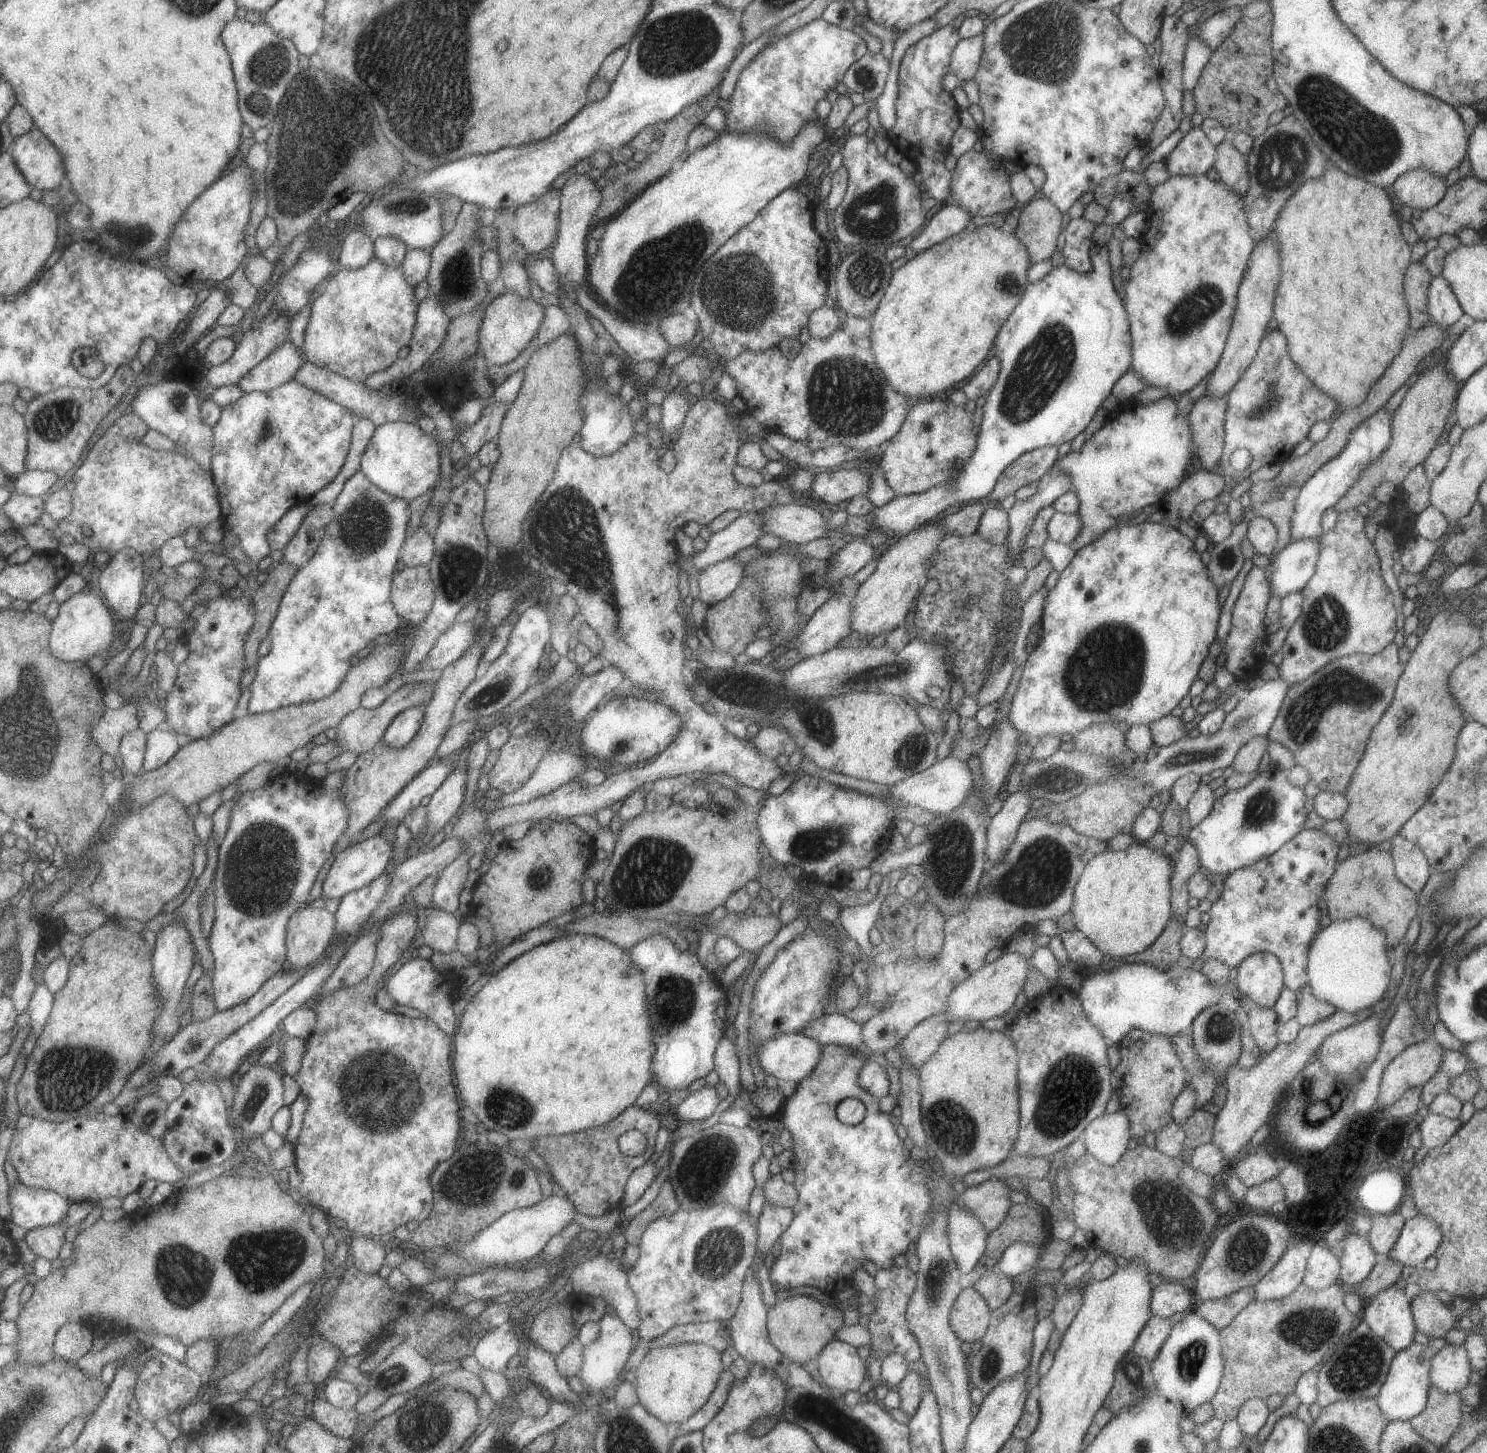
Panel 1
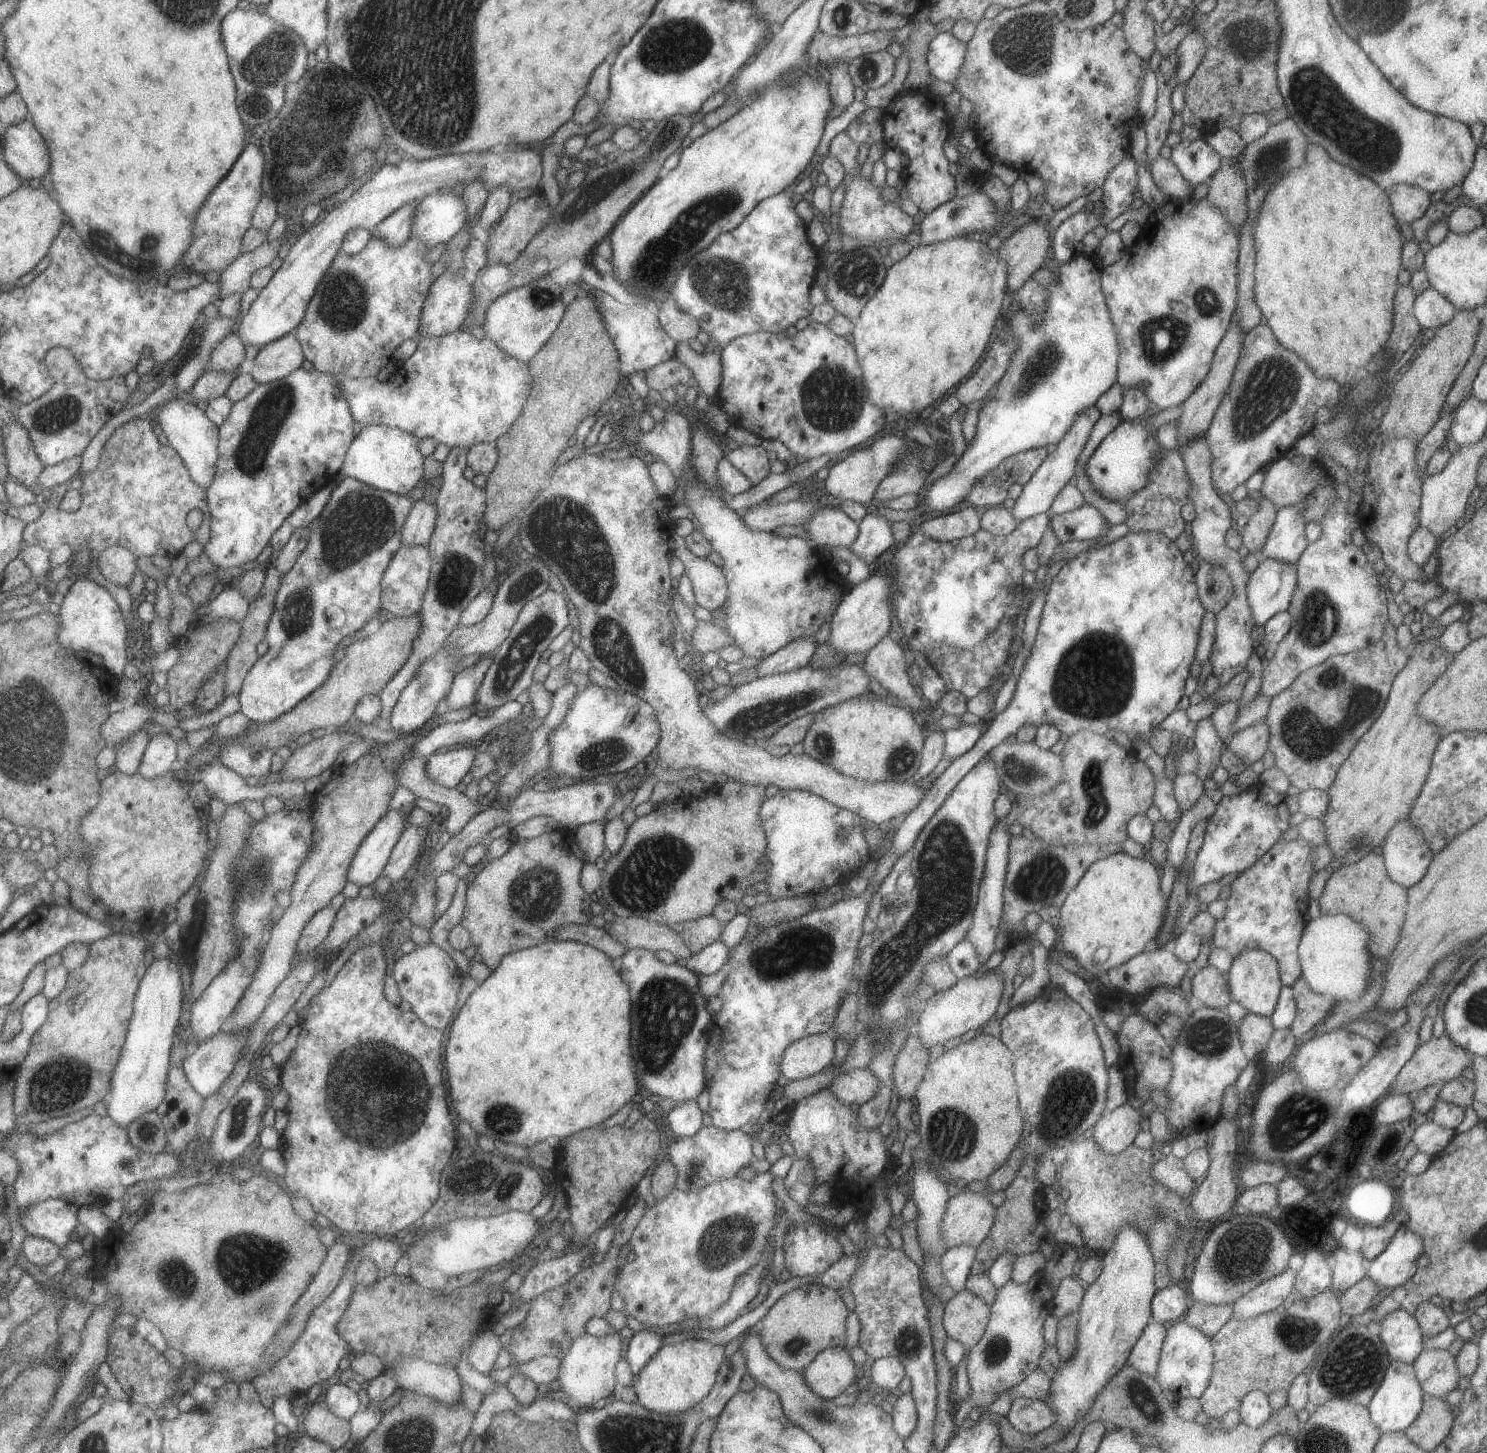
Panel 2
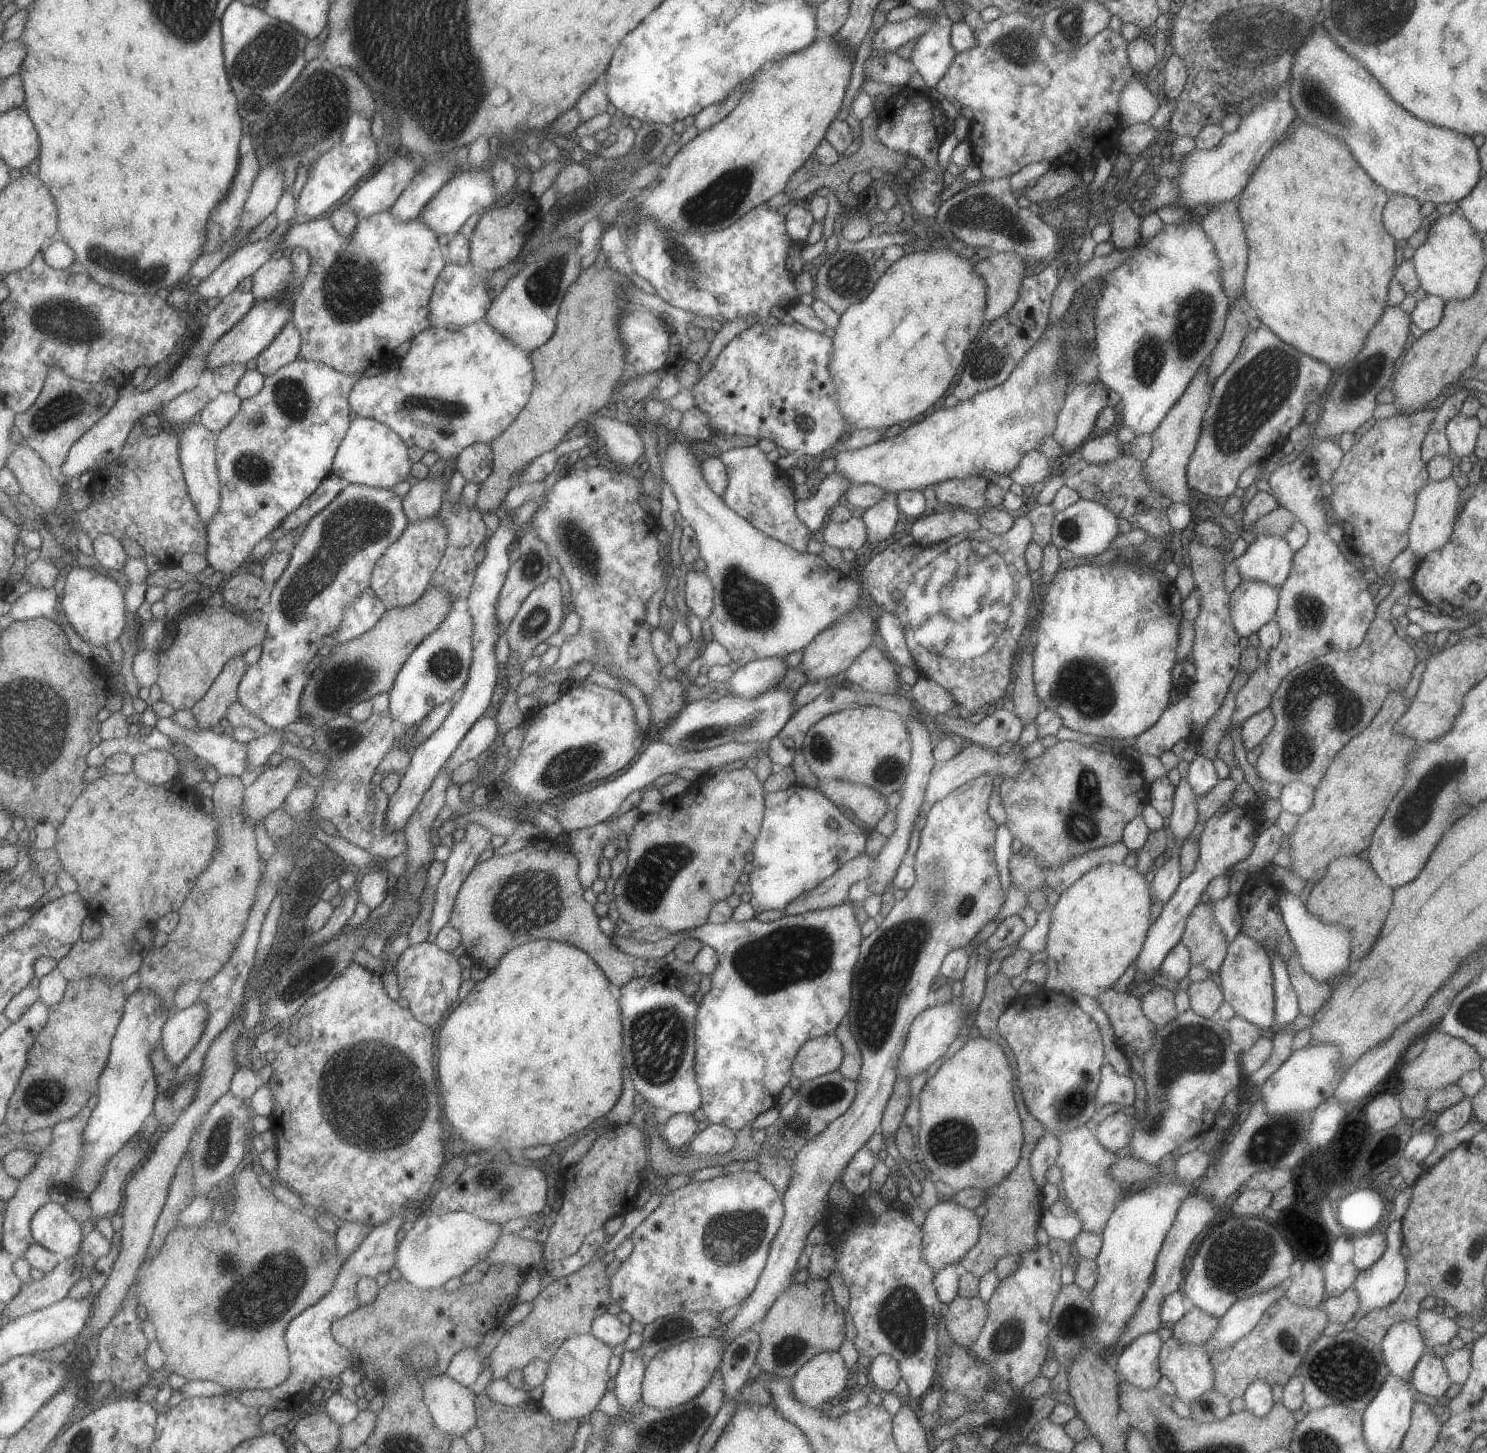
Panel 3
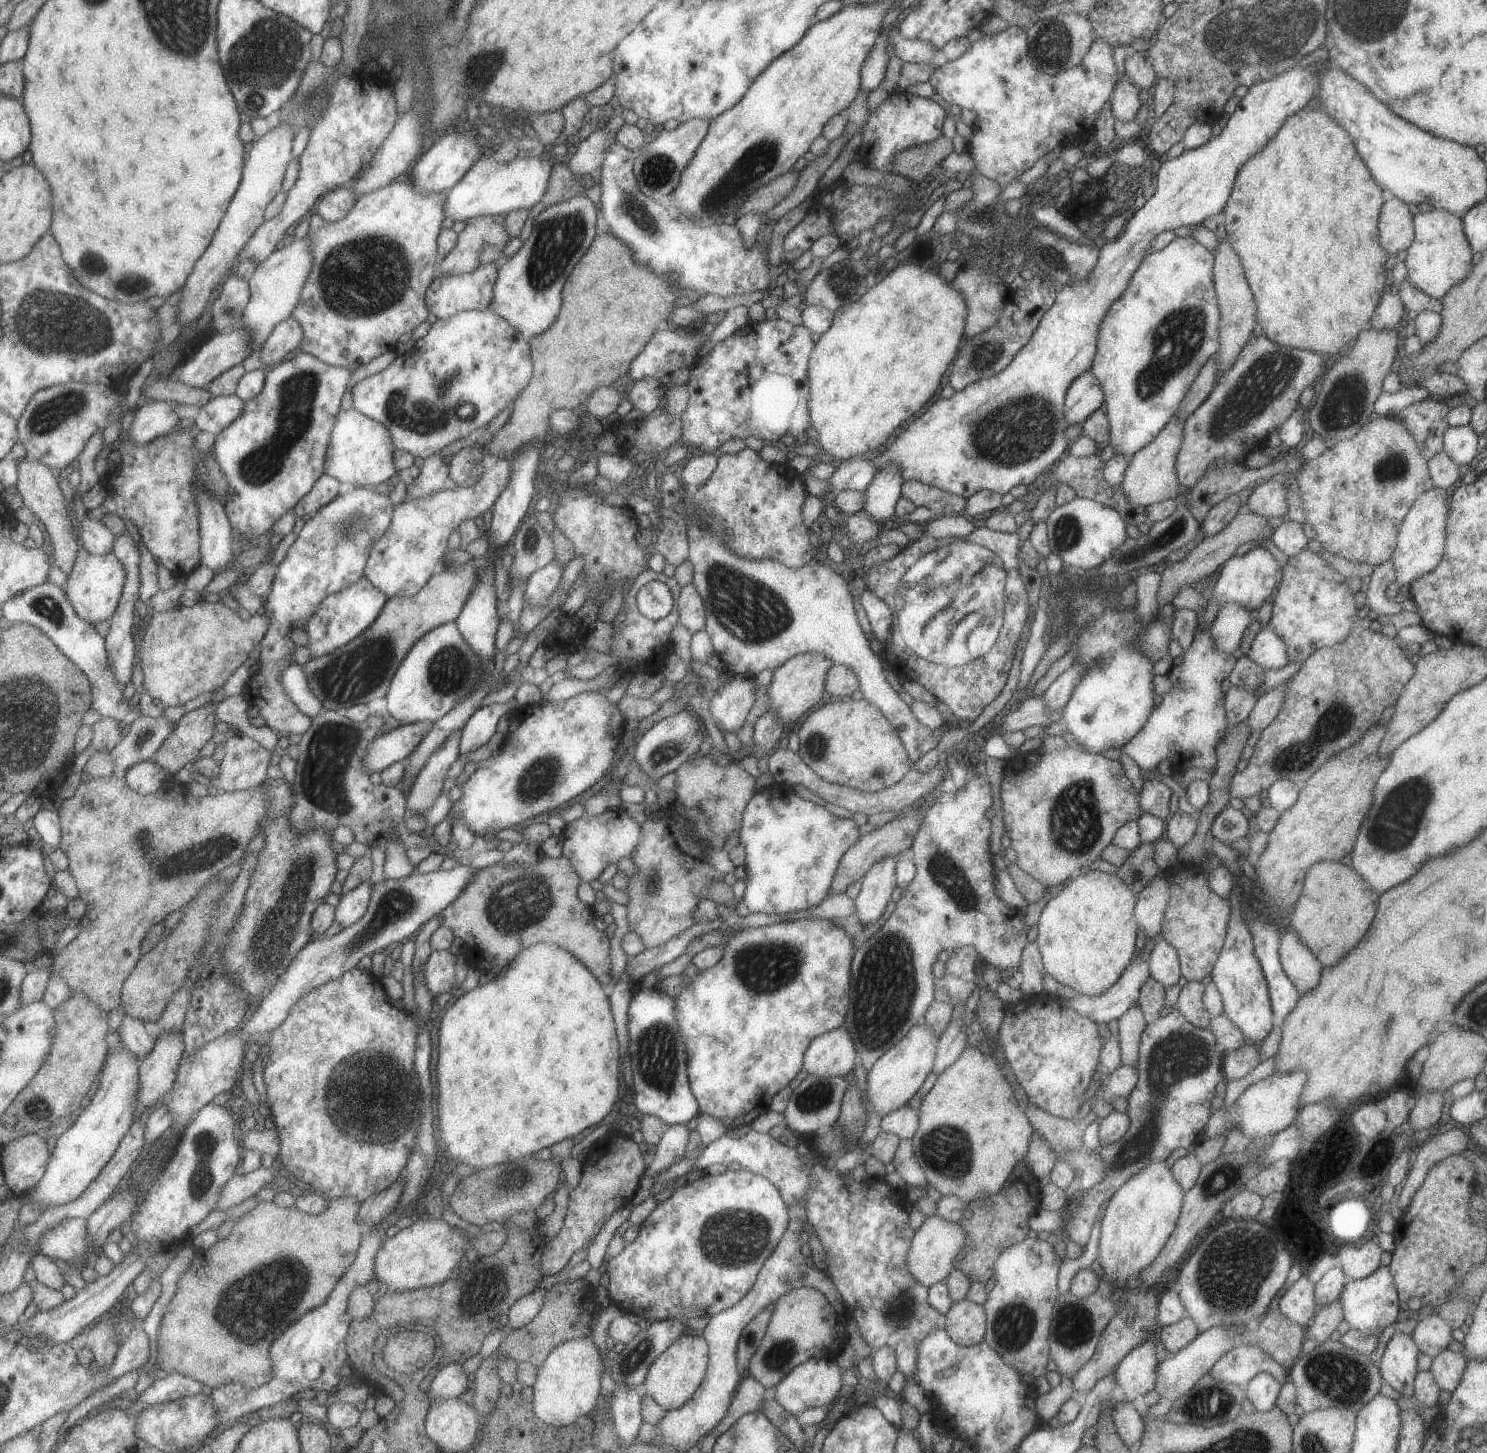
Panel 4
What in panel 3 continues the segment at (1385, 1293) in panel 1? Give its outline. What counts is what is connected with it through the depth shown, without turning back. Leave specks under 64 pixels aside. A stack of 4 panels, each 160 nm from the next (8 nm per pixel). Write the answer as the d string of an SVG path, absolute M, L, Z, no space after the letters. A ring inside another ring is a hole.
M1398 1321L1391 1325L1380 1347L1390 1372L1407 1381L1412 1378L1415 1364L1428 1350L1421 1330L1412 1321Z

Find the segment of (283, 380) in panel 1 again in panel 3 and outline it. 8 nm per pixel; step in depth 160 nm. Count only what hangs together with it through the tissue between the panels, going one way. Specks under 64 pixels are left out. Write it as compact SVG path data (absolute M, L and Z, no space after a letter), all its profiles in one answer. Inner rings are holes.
M292 320L278 338L257 358L257 369L267 377L302 358L303 336Z

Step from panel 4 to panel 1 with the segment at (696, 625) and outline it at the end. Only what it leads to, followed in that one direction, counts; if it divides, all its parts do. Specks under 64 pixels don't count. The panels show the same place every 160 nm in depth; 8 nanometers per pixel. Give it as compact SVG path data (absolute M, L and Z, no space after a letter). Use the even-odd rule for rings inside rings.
M735 557L717 562L705 568L697 578L699 580L699 597L707 604L713 605L724 600L746 576L746 565Z

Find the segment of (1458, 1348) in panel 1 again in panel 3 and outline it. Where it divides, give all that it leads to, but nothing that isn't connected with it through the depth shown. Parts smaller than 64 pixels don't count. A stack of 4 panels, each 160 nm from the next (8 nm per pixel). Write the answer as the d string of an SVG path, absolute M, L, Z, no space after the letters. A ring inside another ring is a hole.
M1426 1351L1412 1371L1412 1384L1417 1392L1440 1399L1452 1383L1444 1361Z

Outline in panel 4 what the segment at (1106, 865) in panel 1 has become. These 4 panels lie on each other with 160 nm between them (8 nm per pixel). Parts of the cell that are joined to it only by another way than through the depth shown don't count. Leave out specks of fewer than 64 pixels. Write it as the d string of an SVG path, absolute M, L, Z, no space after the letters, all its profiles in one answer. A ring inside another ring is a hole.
M1089 870L1088 873L1078 873L1074 875L1072 880L1068 882L1068 886L1066 886L1054 899L1047 902L1047 905L1039 918L1039 935L1036 942L1038 943L1039 951L1041 952L1045 972L1050 976L1053 976L1060 984L1073 988L1080 995L1088 995L1089 997L1100 996L1111 986L1114 986L1116 981L1122 976L1124 970L1126 970L1128 964L1130 964L1134 952L1136 952L1136 935L1139 932L1139 928L1136 924L1134 913L1137 900L1138 895L1132 889L1129 889L1116 873Z

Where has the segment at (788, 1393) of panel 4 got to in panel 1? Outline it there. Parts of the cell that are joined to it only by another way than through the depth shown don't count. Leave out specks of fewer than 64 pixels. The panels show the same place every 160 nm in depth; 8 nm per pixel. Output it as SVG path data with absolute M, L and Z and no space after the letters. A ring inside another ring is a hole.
M836 1338L832 1339L820 1351L817 1367L829 1388L843 1395L849 1390L858 1390L864 1378L868 1376L867 1362L859 1355L858 1348Z

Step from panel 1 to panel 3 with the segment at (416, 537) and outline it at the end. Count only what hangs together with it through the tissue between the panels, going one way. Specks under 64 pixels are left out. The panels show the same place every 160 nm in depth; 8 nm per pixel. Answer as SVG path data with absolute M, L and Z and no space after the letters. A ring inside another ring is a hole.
M445 476L437 480L424 479L412 486L405 497L405 507L412 523L440 516L445 503Z

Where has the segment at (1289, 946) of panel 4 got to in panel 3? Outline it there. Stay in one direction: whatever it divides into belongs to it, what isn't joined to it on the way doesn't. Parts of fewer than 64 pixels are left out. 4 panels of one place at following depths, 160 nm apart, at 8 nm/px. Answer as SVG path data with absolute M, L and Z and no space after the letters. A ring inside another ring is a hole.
M1297 952L1287 962L1287 969L1292 986L1297 992L1301 1014L1314 1017L1329 1001L1330 994L1332 994L1330 984L1314 980L1314 977L1302 968Z

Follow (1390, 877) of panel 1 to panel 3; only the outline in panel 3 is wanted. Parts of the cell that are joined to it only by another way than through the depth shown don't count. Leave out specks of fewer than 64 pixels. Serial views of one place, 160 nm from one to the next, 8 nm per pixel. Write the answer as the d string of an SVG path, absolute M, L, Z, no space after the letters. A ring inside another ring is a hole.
M1352 855L1331 860L1323 879L1304 897L1308 910L1322 922L1342 924L1352 932L1352 960L1358 962L1370 954L1376 938L1380 936L1394 902L1392 896L1394 890L1376 874L1370 861Z

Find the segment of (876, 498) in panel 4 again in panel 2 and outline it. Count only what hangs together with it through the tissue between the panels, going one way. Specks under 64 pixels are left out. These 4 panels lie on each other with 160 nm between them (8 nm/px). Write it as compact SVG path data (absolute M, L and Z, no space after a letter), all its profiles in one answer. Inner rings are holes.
M870 508L867 516L859 522L857 539L849 549L865 563L872 564L880 554L896 543L890 529L891 525L892 523L884 517L873 515L873 508Z

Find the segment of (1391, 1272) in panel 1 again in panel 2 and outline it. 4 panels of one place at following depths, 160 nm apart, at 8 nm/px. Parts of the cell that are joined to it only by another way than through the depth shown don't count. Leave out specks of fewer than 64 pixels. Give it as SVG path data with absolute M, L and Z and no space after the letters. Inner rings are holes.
M1364 1277L1359 1280L1354 1286L1340 1294L1343 1314L1348 1314L1350 1317L1364 1314L1379 1291L1381 1290L1377 1282L1371 1278Z

